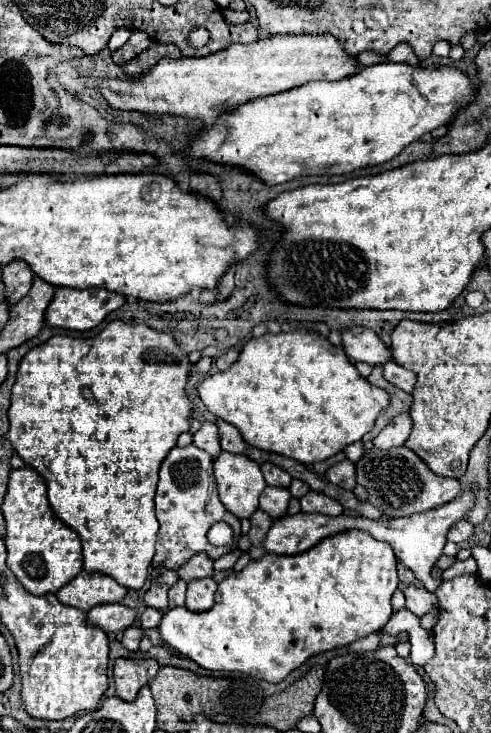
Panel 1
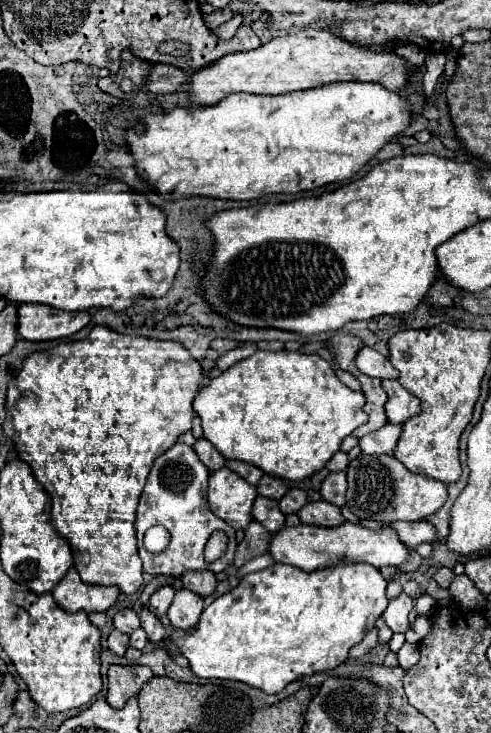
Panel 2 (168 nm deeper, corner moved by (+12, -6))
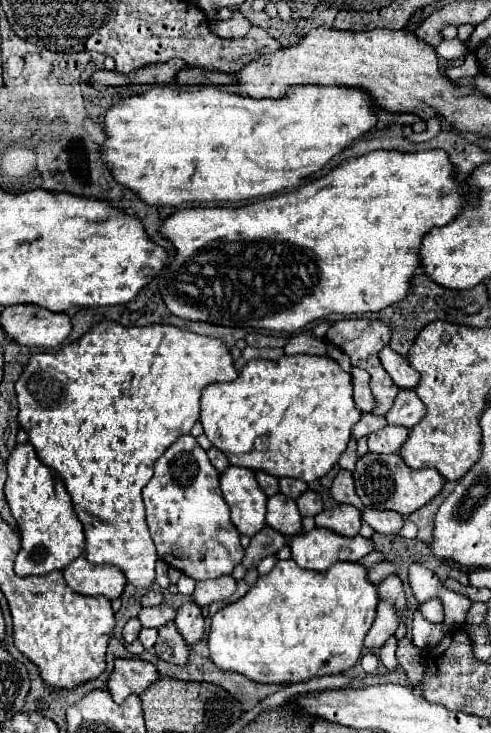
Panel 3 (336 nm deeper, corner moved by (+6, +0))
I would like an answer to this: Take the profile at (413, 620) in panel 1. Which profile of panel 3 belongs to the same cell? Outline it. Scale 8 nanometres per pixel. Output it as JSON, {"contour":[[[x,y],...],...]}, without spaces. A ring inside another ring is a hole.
{"contour":[[[394,574],[384,578],[378,584],[378,592],[380,592],[380,598],[394,600],[394,604],[398,606],[398,612],[402,616],[402,624],[406,624],[406,618],[408,618],[408,596],[406,596],[406,586],[400,582],[400,578],[394,576]]]}

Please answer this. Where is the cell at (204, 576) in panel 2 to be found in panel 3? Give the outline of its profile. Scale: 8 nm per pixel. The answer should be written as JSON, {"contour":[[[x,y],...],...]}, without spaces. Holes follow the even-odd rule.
{"contour":[[[222,576],[218,580],[198,582],[192,598],[198,606],[208,606],[212,602],[222,602],[230,598],[234,592],[236,592],[236,580],[232,576]]]}

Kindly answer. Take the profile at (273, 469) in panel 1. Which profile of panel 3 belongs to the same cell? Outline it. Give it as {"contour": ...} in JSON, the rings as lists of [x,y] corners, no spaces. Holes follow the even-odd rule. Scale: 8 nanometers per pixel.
{"contour":[[[280,480],[280,492],[290,496],[290,498],[298,498],[300,494],[304,494],[308,490],[308,484],[302,480]]]}

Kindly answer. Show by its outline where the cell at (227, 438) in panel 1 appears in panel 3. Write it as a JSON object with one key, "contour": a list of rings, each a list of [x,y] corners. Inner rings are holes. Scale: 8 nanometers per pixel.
{"contour":[[[256,472],[256,480],[258,480],[260,488],[262,488],[268,496],[274,496],[274,494],[280,492],[280,488],[278,488],[278,478],[274,478],[274,476],[270,476],[270,474],[264,474],[264,472]]]}

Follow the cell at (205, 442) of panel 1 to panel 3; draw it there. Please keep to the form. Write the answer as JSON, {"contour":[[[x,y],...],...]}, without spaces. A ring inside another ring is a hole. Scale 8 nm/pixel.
{"contour":[[[210,448],[210,450],[208,450],[208,458],[210,458],[210,462],[214,464],[214,468],[216,468],[218,472],[224,472],[224,470],[230,466],[230,462],[226,460],[226,456],[224,456],[218,448]]]}

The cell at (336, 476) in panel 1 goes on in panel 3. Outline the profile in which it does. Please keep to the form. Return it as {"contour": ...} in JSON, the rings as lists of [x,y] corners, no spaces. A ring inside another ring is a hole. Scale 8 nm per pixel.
{"contour":[[[340,470],[338,476],[334,478],[332,496],[338,504],[350,504],[350,506],[362,510],[362,500],[358,498],[358,494],[354,490],[354,480],[352,480],[352,474],[348,470]]]}

